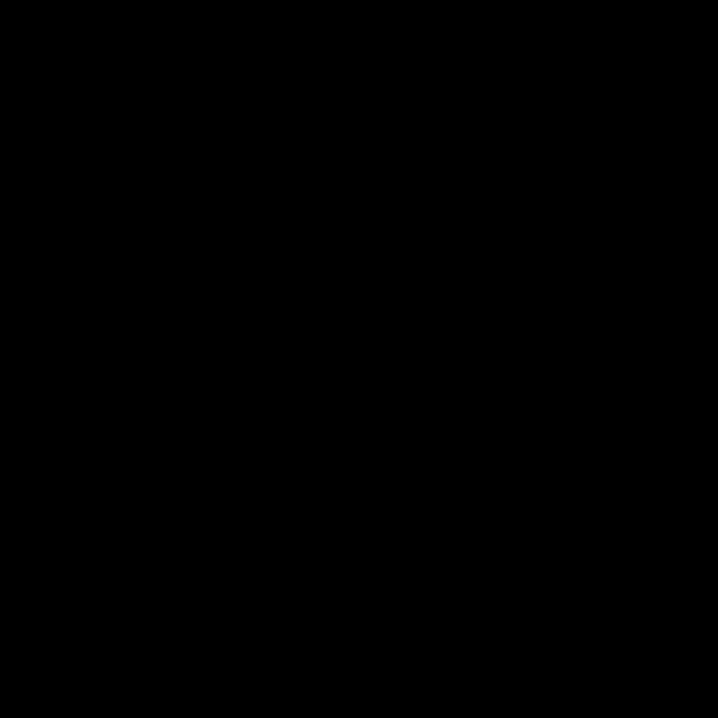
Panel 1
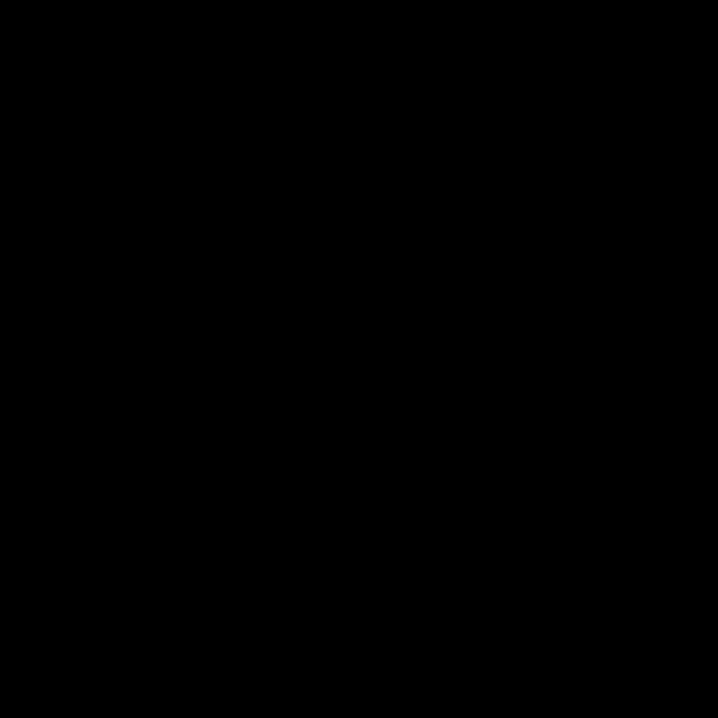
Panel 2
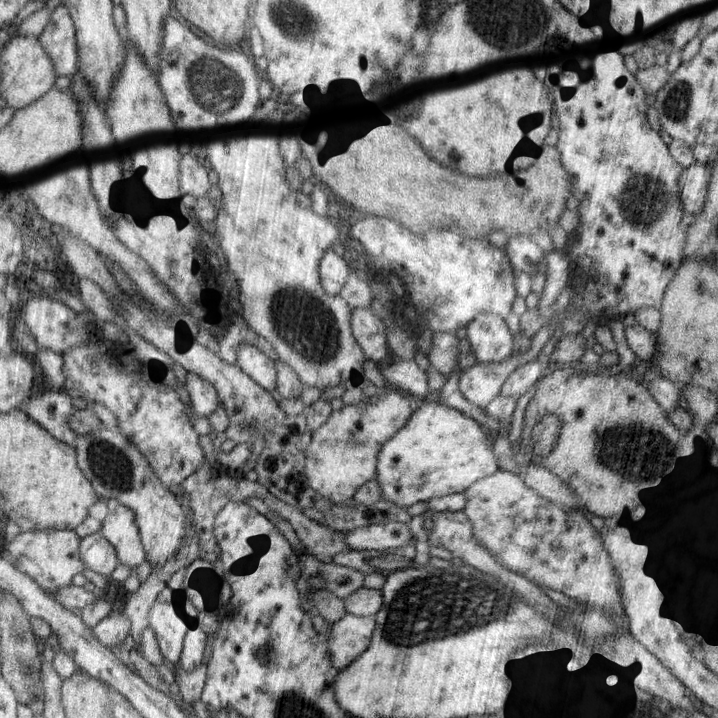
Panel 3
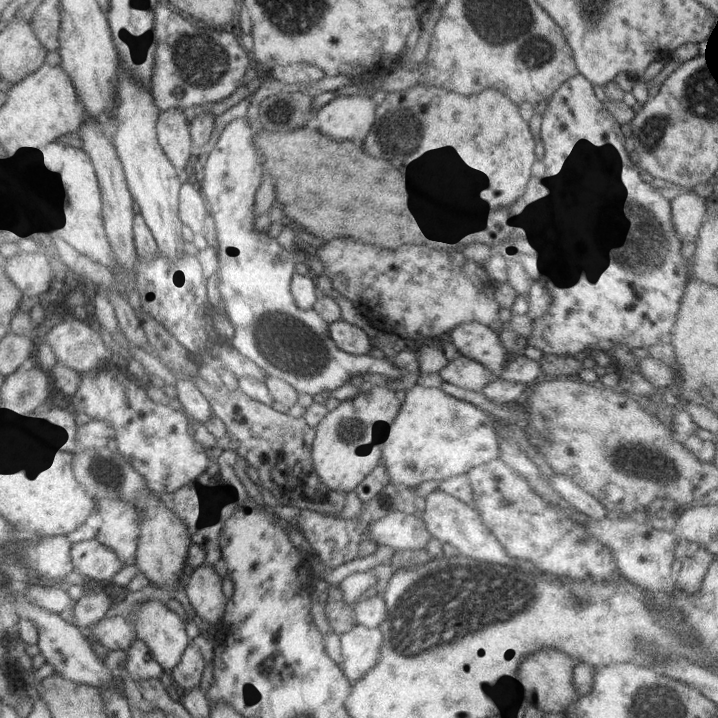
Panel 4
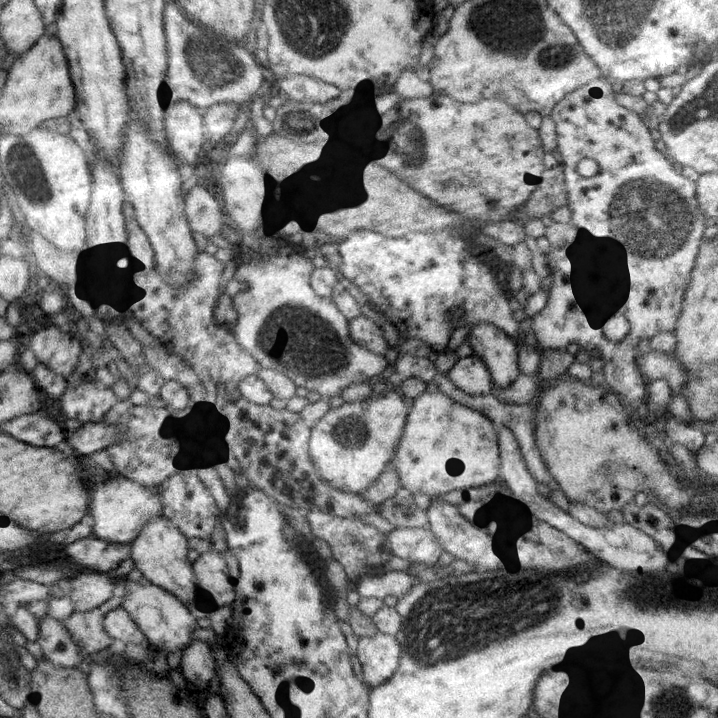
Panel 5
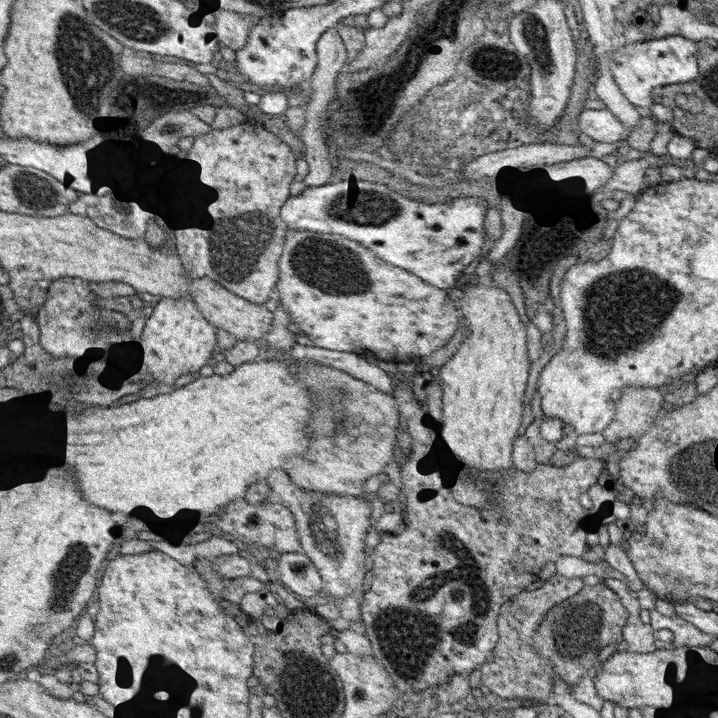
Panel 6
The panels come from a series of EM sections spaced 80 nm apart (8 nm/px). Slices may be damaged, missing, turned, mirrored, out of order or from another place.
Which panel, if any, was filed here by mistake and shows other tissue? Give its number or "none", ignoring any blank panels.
6

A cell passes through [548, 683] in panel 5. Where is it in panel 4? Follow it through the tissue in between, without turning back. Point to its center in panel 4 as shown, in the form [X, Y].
[546, 681]

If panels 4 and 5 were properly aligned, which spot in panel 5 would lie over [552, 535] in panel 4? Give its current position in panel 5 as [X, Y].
[551, 544]

